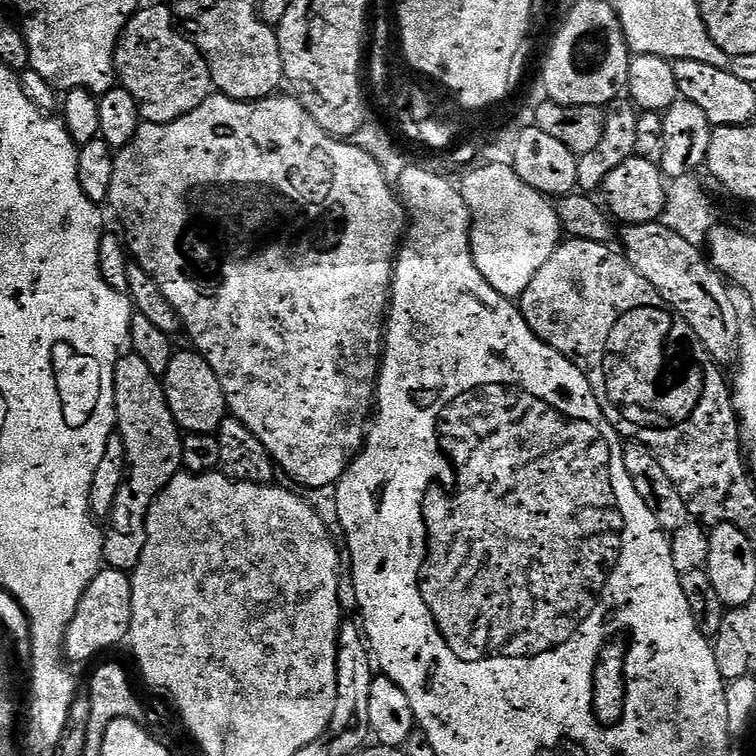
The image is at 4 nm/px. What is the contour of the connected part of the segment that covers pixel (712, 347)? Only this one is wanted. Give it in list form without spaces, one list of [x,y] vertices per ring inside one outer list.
[[[661,222],[655,224],[630,224],[623,229],[622,251],[628,261],[666,298],[666,302],[679,316],[690,322],[690,330],[698,334],[702,346],[721,366],[735,365],[740,354],[740,329],[742,321],[736,313],[736,304],[728,293],[729,285],[709,263],[709,258],[699,247],[686,242],[674,230]]]

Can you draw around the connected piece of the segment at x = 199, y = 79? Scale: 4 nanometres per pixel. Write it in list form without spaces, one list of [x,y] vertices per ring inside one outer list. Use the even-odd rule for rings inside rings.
[[[152,4],[149,8],[141,7],[132,15],[116,47],[116,74],[119,87],[134,94],[134,102],[138,102],[140,107],[141,121],[149,124],[174,122],[178,118],[190,114],[190,110],[198,110],[198,106],[202,106],[202,102],[206,102],[206,98],[213,95],[214,92],[207,58],[198,51],[195,43],[178,27],[173,9],[169,5],[167,8],[164,4]]]

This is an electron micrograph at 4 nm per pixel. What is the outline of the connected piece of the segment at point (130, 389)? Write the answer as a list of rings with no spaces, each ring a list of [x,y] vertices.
[[[134,354],[121,355],[120,361],[116,364],[116,369],[114,370],[114,406],[116,407],[116,426],[121,436],[122,444],[125,446],[125,462],[127,468],[124,472],[124,481],[121,482],[121,488],[118,490],[117,498],[114,499],[113,510],[106,519],[106,531],[104,532],[104,564],[107,565],[107,567],[118,569],[119,572],[127,572],[130,574],[138,566],[138,562],[142,558],[142,550],[146,550],[146,522],[148,521],[150,506],[156,500],[157,494],[182,470],[182,429],[180,425],[177,424],[174,414],[166,402],[166,394],[164,393],[164,385],[161,377],[156,376],[154,370],[150,370],[150,366],[146,366],[146,362],[142,362],[142,358],[138,358]]]

